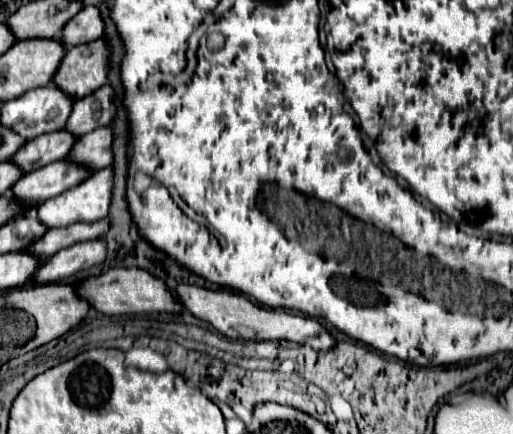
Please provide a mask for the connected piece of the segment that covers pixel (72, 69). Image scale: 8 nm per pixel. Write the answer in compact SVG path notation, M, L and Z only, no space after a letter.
M106 39L70 47L56 73L56 85L78 99L100 89L110 73L110 45Z

